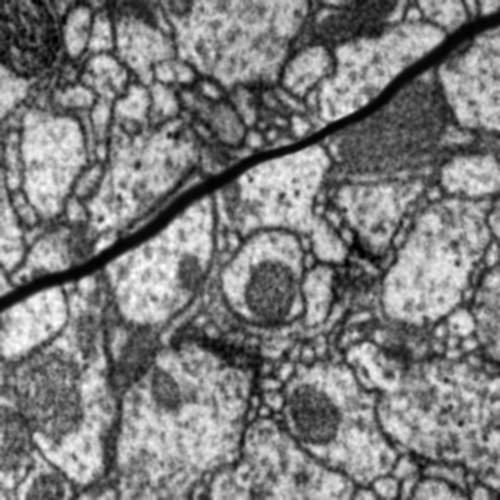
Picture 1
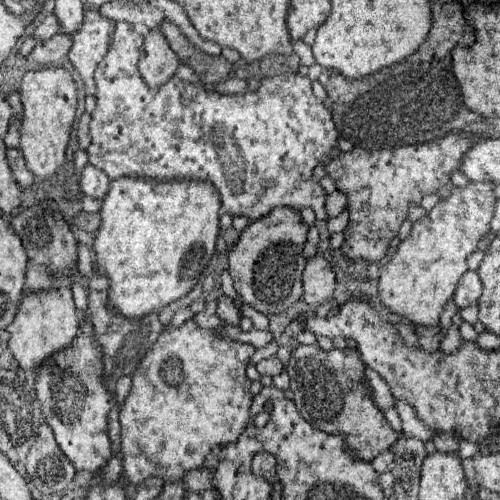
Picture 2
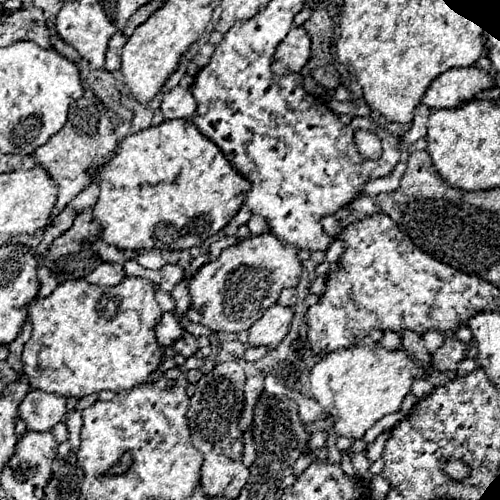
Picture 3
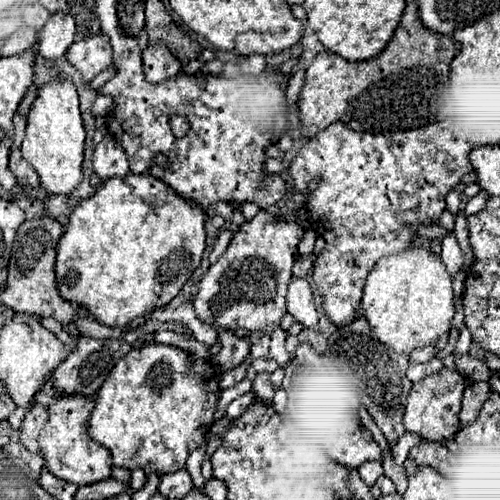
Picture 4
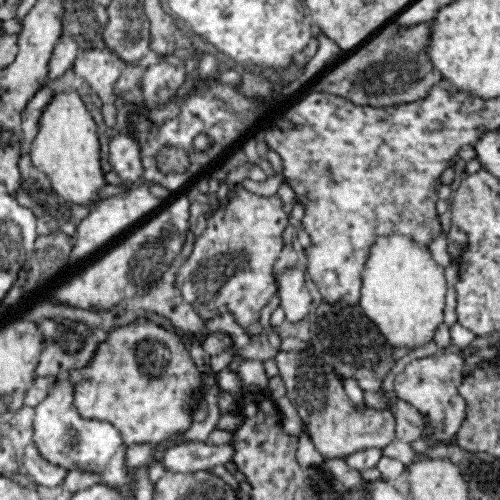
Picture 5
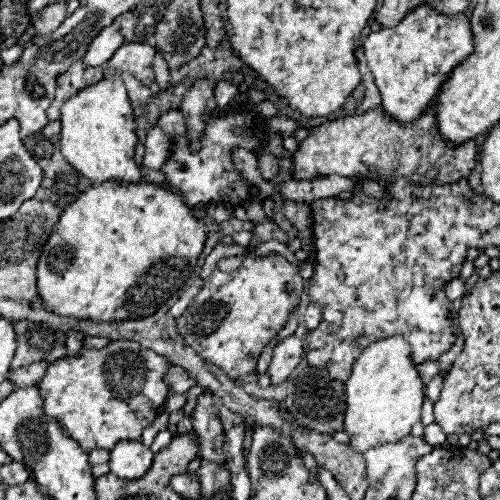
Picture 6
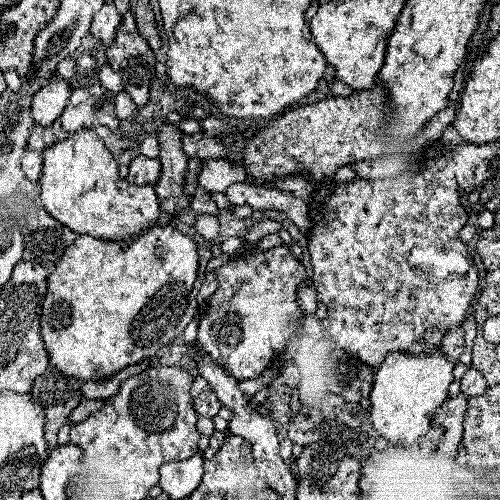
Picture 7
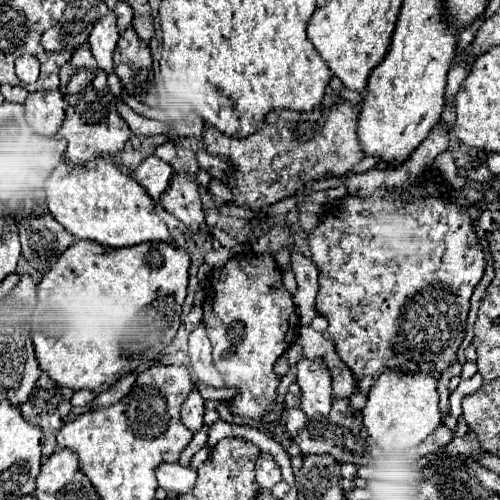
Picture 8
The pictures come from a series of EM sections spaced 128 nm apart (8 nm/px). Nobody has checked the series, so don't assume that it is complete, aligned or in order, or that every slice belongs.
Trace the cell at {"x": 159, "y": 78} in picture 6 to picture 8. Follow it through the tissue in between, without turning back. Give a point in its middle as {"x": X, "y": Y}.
{"x": 104, "y": 39}

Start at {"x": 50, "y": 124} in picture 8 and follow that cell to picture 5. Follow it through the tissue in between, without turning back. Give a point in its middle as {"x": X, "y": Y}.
{"x": 62, "y": 60}

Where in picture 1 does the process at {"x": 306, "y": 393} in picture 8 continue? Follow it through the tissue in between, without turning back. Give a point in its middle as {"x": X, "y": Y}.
{"x": 318, "y": 286}

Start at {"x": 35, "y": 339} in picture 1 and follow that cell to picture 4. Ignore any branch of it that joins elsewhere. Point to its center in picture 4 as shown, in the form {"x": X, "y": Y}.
{"x": 27, "y": 355}

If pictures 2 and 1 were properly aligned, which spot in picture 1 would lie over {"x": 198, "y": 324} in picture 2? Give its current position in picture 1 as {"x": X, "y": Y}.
{"x": 192, "y": 355}

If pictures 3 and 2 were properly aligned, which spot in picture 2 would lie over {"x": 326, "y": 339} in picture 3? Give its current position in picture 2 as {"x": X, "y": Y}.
{"x": 364, "y": 275}

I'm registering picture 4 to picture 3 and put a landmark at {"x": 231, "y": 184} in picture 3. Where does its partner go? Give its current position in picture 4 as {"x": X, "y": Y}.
{"x": 188, "y": 194}

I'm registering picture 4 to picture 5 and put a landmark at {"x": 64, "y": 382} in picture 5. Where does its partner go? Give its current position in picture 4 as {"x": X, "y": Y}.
{"x": 72, "y": 408}

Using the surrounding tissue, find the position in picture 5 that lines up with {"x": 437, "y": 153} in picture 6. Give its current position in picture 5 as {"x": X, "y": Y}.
{"x": 388, "y": 67}

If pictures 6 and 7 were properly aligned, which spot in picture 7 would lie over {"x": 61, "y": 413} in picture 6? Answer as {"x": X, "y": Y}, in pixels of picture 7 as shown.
{"x": 108, "y": 455}

